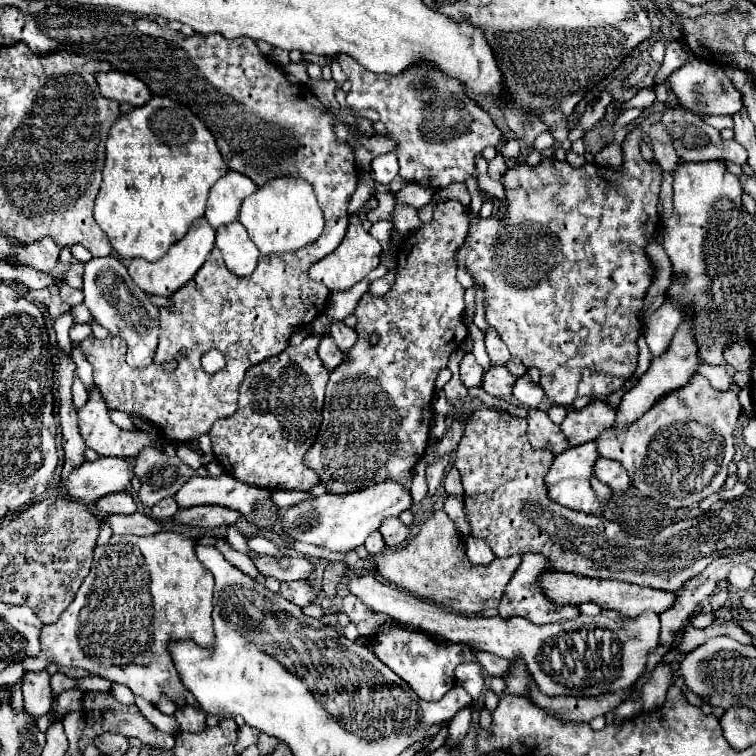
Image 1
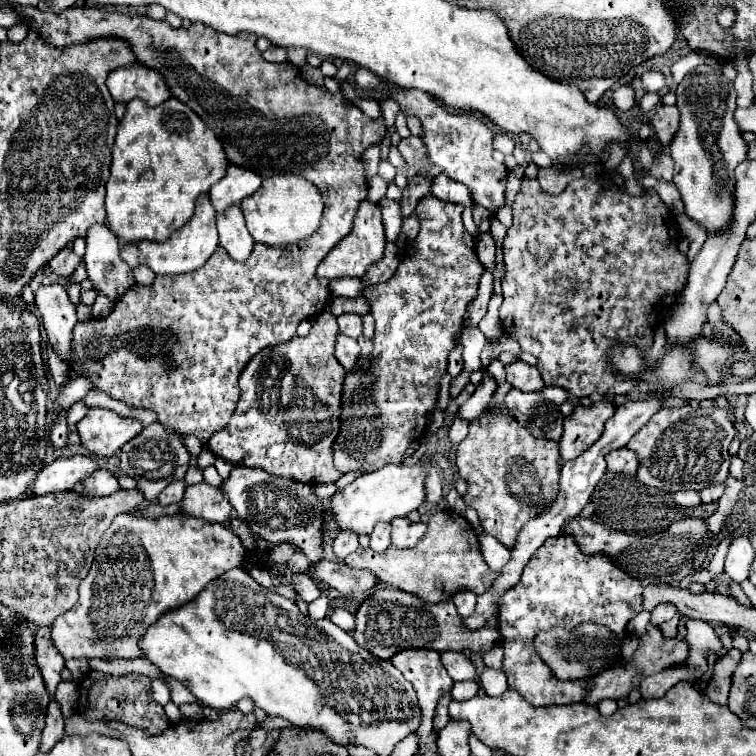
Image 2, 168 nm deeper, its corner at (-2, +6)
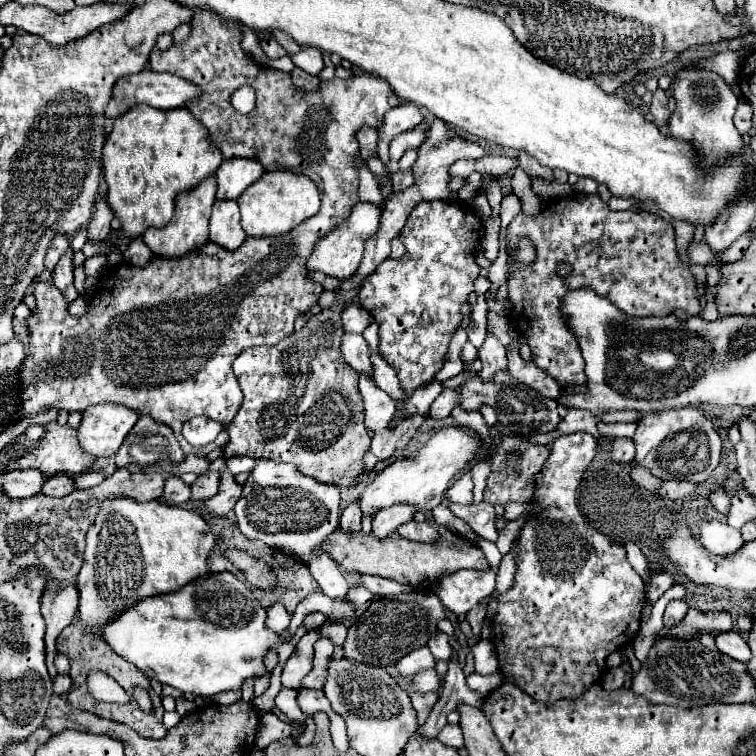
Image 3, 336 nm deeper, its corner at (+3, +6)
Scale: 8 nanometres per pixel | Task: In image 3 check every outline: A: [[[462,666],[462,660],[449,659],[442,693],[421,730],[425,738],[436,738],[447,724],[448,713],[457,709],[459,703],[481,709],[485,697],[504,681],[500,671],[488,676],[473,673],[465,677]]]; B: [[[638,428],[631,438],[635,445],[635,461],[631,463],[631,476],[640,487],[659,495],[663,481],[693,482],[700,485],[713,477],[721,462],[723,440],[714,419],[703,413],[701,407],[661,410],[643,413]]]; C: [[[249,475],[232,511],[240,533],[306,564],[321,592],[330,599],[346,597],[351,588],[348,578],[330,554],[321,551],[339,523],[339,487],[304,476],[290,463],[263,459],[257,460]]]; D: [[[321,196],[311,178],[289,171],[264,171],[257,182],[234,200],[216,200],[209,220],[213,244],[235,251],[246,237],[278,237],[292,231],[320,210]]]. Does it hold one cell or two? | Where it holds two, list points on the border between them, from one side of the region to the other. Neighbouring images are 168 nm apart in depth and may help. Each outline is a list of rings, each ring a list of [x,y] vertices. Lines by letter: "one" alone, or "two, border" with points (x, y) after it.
A: two, border (466, 677), (466, 685), (484, 697)
B: two, border (633, 462), (645, 468), (662, 481)
C: one
D: two, border (237, 201), (240, 212), (240, 224), (247, 236)

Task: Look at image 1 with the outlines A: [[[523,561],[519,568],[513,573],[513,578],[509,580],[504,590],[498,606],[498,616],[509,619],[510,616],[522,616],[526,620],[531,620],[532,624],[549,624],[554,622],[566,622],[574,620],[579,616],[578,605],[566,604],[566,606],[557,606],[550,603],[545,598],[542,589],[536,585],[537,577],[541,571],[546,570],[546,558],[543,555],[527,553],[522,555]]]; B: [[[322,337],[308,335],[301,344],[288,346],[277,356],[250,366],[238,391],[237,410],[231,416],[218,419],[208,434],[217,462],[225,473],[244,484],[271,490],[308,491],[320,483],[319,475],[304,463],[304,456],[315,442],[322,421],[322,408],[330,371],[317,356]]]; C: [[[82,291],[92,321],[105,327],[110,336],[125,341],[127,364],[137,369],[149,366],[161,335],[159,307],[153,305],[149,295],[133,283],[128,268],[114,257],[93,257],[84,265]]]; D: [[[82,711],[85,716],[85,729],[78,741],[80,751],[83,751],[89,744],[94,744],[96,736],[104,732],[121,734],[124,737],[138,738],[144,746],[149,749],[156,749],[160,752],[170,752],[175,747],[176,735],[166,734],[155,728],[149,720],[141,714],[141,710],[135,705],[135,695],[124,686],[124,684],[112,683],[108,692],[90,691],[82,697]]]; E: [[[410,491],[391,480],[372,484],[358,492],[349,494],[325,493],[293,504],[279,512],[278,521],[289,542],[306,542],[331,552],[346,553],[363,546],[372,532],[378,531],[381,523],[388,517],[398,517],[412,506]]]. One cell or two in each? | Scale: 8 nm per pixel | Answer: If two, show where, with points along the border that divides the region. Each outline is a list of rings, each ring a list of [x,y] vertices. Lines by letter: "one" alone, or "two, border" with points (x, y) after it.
A: one
B: one
C: one
D: two, border (108, 692), (118, 701), (128, 704), (134, 703)
E: one

